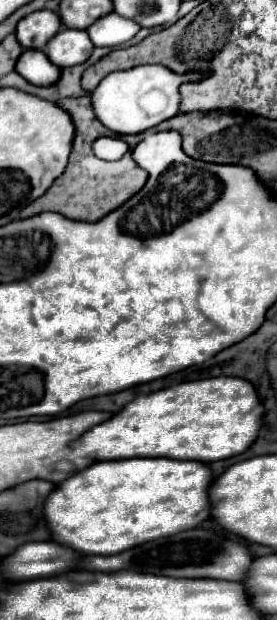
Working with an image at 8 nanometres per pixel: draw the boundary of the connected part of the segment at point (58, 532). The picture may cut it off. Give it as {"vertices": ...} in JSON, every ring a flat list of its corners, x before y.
{"vertices":[[130,458,130,460,104,460,104,462,96,462,92,466,88,466,86,470,70,476,68,480,64,480,62,484,56,486,56,490,46,498,46,520,50,522,50,530,52,530,52,540,60,542,70,548,74,548,76,552,82,554,120,554,122,550,130,550,134,546,140,546,142,542,152,542,158,538,166,538,166,536,174,536,182,530,190,530,200,526,202,522,210,520,210,510,212,510,212,502,210,502,210,486,214,482,214,472,208,464,204,462,196,462,196,460,170,460,170,458]]}

